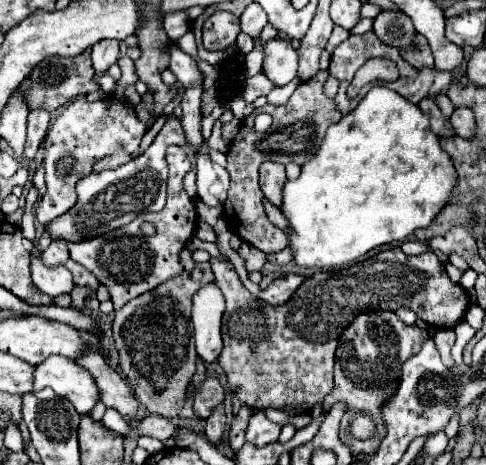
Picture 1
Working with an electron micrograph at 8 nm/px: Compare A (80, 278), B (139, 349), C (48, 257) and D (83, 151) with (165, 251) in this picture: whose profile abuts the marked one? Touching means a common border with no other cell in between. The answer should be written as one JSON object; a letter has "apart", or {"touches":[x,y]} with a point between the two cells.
{"A":{"touches":[87,268]},"B":{"touches":[150,288]},"C":{"touches":[68,248]},"D":"apart"}

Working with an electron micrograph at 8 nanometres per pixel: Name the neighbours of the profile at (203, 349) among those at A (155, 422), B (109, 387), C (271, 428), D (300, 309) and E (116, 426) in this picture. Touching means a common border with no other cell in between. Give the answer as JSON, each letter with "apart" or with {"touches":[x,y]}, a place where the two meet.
{"A":"apart","B":"apart","C":"apart","D":{"touches":[221,318]},"E":"apart"}

